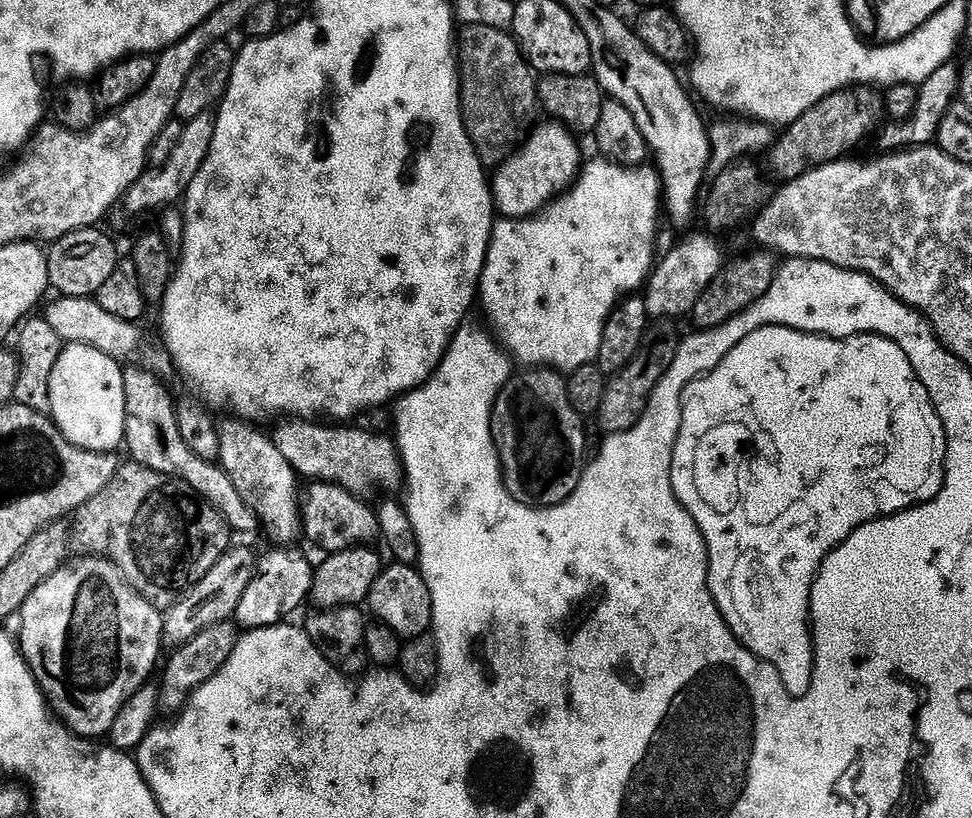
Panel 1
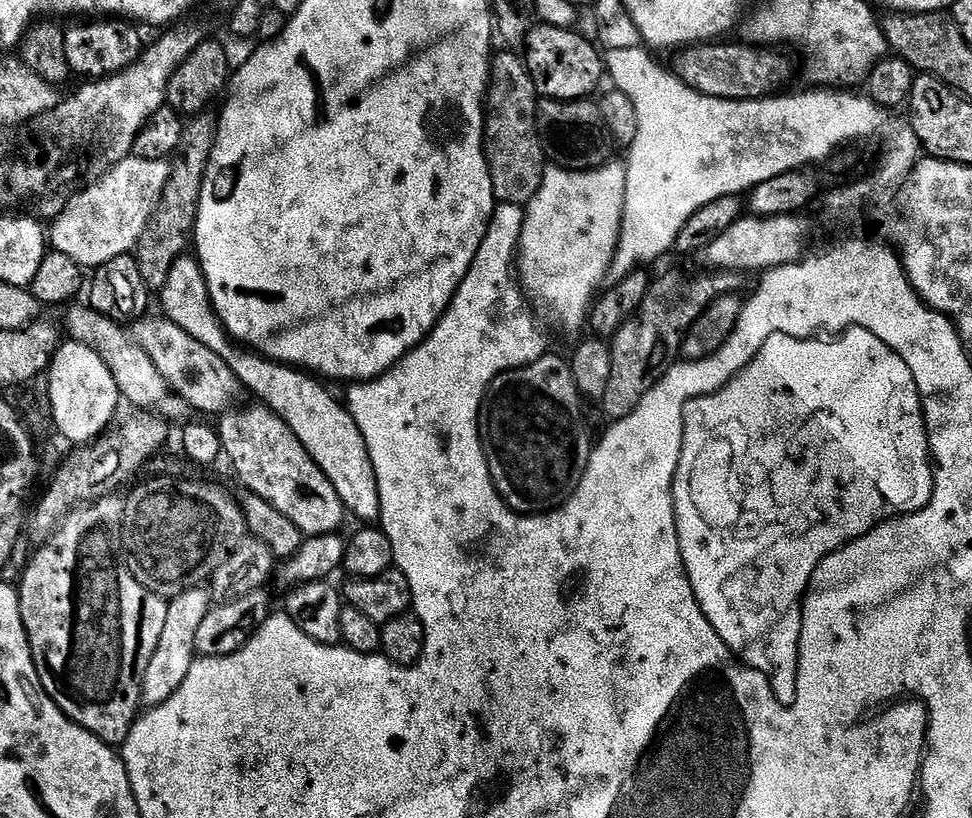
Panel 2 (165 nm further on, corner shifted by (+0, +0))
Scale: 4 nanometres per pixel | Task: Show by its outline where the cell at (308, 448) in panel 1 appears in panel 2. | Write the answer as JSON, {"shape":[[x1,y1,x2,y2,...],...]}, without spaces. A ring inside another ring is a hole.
{"shape":[[150,317,135,321,130,334,136,344,142,346,146,354,150,355,151,361,166,378,172,391,182,397,195,411,198,409,214,416,226,412,231,407,232,396,242,390,242,385,233,370,218,354,209,350,196,338,192,338,167,317]]}

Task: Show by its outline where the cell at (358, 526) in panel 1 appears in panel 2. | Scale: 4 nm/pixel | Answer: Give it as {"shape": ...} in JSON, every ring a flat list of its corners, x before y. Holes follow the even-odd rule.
{"shape":[[262,404,246,408,230,408,220,417,216,429,225,457,229,458,239,480,251,494,256,494,274,506,305,537,339,533,346,509,315,460,289,428,286,421]]}

